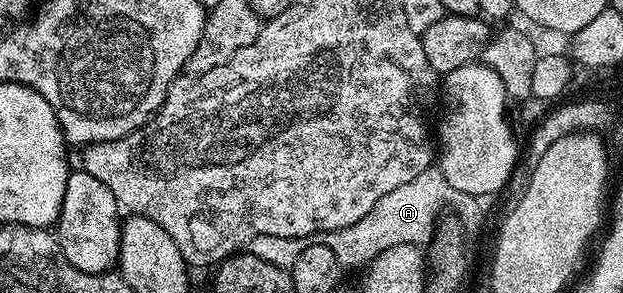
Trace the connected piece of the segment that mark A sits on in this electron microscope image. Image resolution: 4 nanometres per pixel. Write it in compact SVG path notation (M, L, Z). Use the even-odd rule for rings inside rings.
M440 166L428 167L407 185L391 189L391 193L383 196L371 209L371 213L367 213L367 217L359 217L355 225L324 232L323 242L327 245L327 249L331 249L331 253L335 253L335 261L339 261L342 269L349 267L365 269L373 259L393 245L432 243L433 232L437 230L438 222L442 218L441 210L453 198L455 198L454 189L451 185L447 185L447 177L443 177Z

